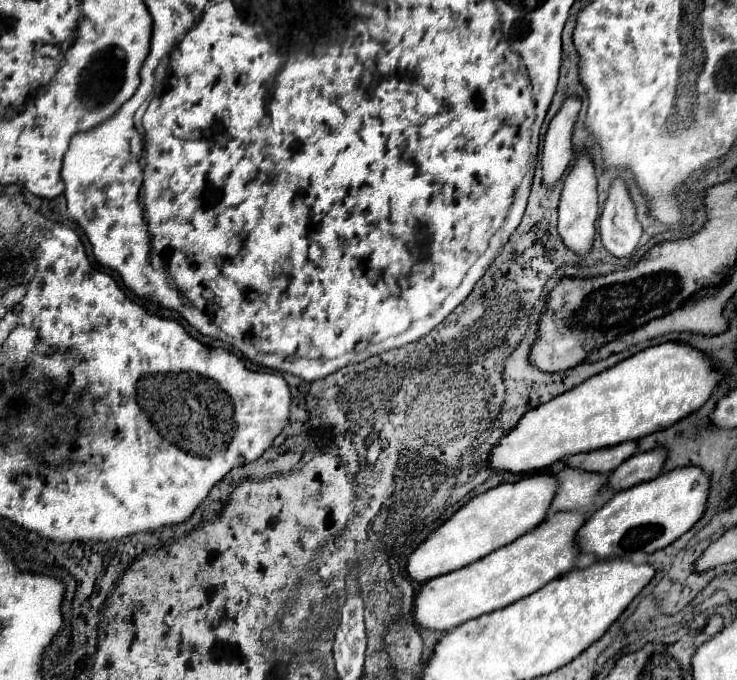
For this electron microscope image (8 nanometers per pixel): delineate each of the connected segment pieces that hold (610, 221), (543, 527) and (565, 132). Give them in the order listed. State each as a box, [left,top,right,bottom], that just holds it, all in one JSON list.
[[601,177,641,257],[413,511,585,631],[541,95,581,187]]

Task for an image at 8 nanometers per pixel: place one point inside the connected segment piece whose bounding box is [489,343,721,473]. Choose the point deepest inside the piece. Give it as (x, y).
(652, 389)

